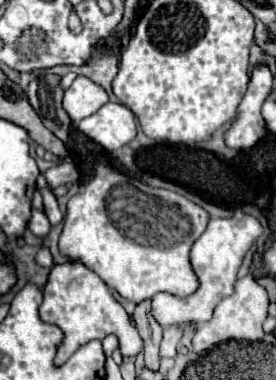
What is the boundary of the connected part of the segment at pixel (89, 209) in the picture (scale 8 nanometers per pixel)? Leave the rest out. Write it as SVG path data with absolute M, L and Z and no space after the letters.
M111 171L107 175L97 175L89 179L85 187L69 199L63 231L59 237L59 251L63 257L87 265L111 289L115 289L121 297L133 303L151 299L159 291L187 297L199 287L197 275L193 273L189 263L189 249L201 237L207 223L207 211L187 201L183 195L171 193L167 189L155 189L155 195L147 195L131 185L127 181L127 175Z

